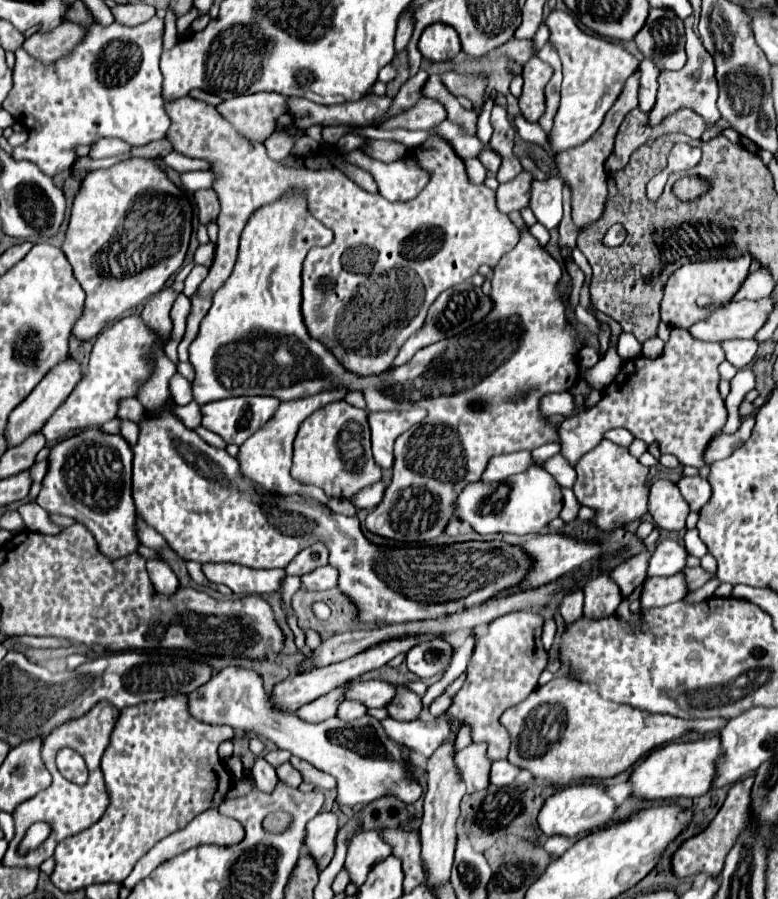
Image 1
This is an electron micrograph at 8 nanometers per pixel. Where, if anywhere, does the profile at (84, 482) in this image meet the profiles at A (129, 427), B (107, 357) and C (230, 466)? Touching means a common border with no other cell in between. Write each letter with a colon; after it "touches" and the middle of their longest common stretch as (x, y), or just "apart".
A: touches (125, 439)
B: touches (78, 430)
C: touches (131, 483)

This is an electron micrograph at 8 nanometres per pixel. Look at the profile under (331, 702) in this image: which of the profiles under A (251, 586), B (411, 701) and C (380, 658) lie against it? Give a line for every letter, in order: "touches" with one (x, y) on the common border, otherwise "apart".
A: apart
B: apart
C: touches (314, 699)

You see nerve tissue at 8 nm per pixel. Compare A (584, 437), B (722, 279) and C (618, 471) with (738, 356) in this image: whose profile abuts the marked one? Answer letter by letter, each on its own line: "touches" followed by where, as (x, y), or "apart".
A: touches (723, 350)
B: apart
C: apart

